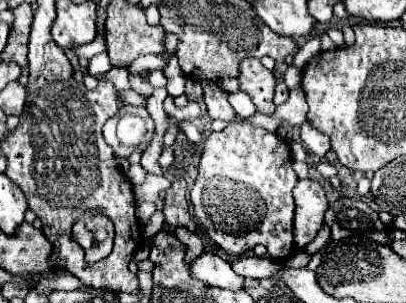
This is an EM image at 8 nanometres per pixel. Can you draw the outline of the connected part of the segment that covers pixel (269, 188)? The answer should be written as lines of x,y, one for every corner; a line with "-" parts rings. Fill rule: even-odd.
201,82
203,102
211,118
221,118
227,124
225,130
209,134
201,144
199,174
191,188
193,212
209,238
231,256
245,256
253,246
263,244
267,254
283,262
293,250
293,188
297,174
291,162
291,150
277,132
241,122
237,112
227,100
227,92
219,88
219,82

